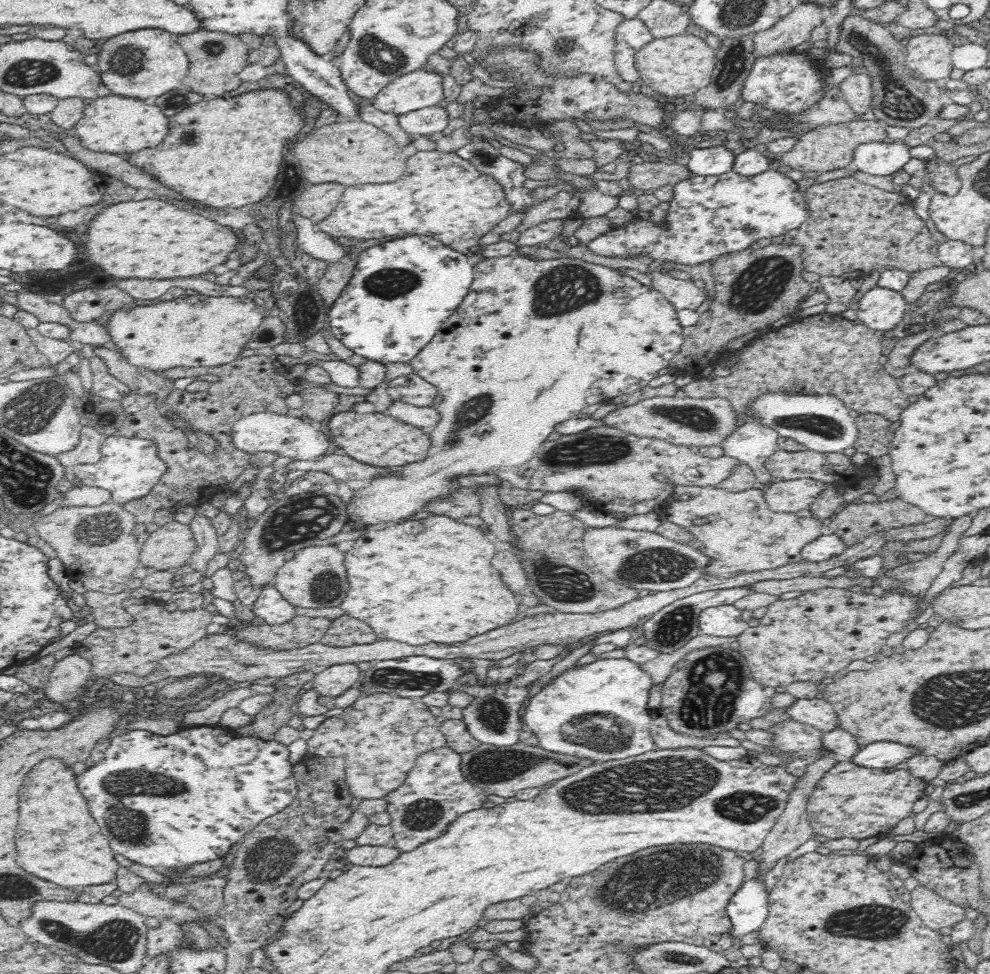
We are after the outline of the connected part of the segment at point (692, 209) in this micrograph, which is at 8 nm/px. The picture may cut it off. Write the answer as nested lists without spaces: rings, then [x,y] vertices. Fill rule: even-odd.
[[[724,146],[695,148],[690,153],[688,168],[694,176],[673,186],[673,198],[669,202],[667,227],[658,227],[656,223],[637,219],[628,226],[613,228],[607,234],[598,236],[587,246],[591,252],[602,256],[627,257],[651,256],[654,264],[664,260],[680,264],[702,264],[706,260],[714,261],[724,254],[738,252],[748,248],[754,240],[760,238],[775,239],[790,230],[794,230],[806,220],[806,203],[802,196],[802,184],[795,183],[783,175],[783,170],[766,172],[747,177],[733,171],[736,155]]]

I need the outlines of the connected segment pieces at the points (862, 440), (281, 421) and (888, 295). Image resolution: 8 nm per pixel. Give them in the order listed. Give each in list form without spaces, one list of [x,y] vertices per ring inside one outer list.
[[[860,413],[855,418],[859,435],[853,447],[857,452],[865,452],[871,458],[889,454],[892,432],[888,429],[890,421],[876,413]]]
[[[254,413],[237,420],[231,428],[231,444],[238,450],[255,452],[276,452],[278,456],[288,456],[291,460],[314,460],[328,452],[330,442],[318,425],[305,417],[278,415],[275,413]]]
[[[873,287],[861,297],[856,315],[864,326],[880,335],[892,330],[901,322],[906,304],[900,292]]]

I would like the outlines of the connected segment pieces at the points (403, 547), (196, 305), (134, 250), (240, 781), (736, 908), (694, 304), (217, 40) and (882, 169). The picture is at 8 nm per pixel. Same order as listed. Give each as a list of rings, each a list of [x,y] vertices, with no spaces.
[[[434,515],[424,518],[424,520],[408,520],[400,524],[389,525],[383,529],[368,529],[360,538],[354,541],[352,550],[348,550],[348,552],[343,554],[345,556],[344,565],[349,589],[340,607],[345,611],[346,615],[357,619],[360,618],[361,621],[370,624],[380,640],[398,640],[398,642],[404,642],[404,644],[409,646],[422,646],[422,644],[430,644],[430,642],[446,642],[446,644],[464,642],[470,636],[478,636],[478,634],[484,634],[488,630],[494,630],[494,628],[510,624],[518,616],[519,599],[515,593],[512,594],[508,590],[508,586],[500,580],[498,570],[492,568],[492,564],[490,564],[494,554],[496,554],[496,548],[493,544],[493,539],[487,532],[479,528],[472,528],[468,524],[462,524],[462,522],[458,522],[458,519],[452,519],[445,515]]]
[[[184,295],[154,306],[116,311],[106,327],[130,364],[152,372],[176,366],[192,372],[196,366],[220,366],[236,360],[263,318],[263,310],[250,298]]]
[[[130,200],[108,206],[92,220],[86,238],[84,248],[90,262],[100,266],[108,276],[156,280],[206,274],[214,266],[224,264],[238,244],[238,238],[228,226],[220,226],[162,200]]]
[[[219,723],[212,724],[212,726],[182,728],[174,734],[168,734],[168,736],[160,736],[149,730],[125,731],[115,733],[113,736],[116,736],[116,738],[111,739],[102,762],[98,762],[96,766],[88,768],[82,776],[78,776],[78,788],[84,794],[84,798],[88,800],[90,812],[96,818],[96,822],[100,824],[102,834],[110,840],[111,849],[116,854],[121,854],[128,860],[132,860],[132,862],[137,862],[142,866],[150,866],[155,870],[184,869],[194,864],[224,858],[230,847],[233,844],[240,843],[255,826],[290,806],[299,791],[297,781],[293,776],[293,764],[288,757],[288,747],[277,740],[262,740],[258,736],[235,734],[234,730],[224,729]]]
[[[749,877],[748,880],[741,884],[741,887],[734,893],[727,905],[727,915],[732,923],[732,928],[728,930],[728,935],[739,940],[745,934],[758,931],[764,924],[768,914],[768,893],[764,891],[764,881],[762,878]]]
[[[655,271],[651,279],[652,288],[660,292],[676,310],[696,311],[707,298],[700,284],[690,279],[680,280]]]
[[[200,30],[200,32],[188,34],[188,36],[179,35],[178,44],[190,60],[190,72],[187,72],[188,76],[184,78],[182,86],[190,86],[192,92],[206,96],[206,100],[212,100],[215,97],[222,98],[225,93],[230,93],[241,85],[238,75],[247,66],[249,49],[238,35]]]
[[[870,141],[856,148],[854,168],[874,176],[888,176],[900,171],[911,158],[904,142]]]

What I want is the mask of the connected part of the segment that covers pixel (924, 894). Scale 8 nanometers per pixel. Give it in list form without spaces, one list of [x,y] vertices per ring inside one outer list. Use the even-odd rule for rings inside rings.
[[[921,884],[910,890],[908,903],[921,918],[922,923],[933,931],[953,927],[966,913],[964,907],[942,898],[935,890]]]

